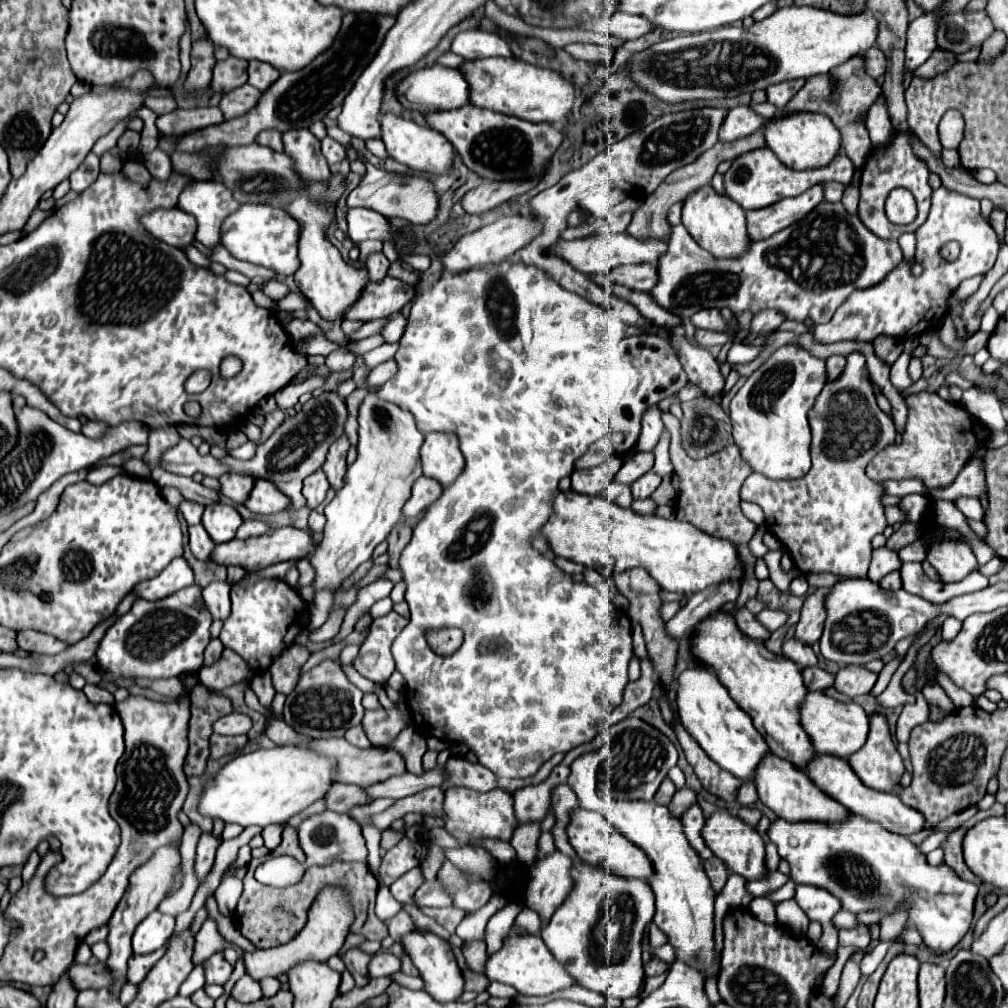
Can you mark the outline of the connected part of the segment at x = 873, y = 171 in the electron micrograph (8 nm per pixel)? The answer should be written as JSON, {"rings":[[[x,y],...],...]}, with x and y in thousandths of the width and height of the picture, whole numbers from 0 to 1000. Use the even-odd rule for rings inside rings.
{"rings":[[[887,130],[885,138],[875,144],[875,146],[867,146],[863,156],[859,158],[857,166],[855,166],[855,178],[853,178],[853,205],[851,205],[851,215],[853,219],[873,237],[879,237],[879,239],[889,239],[895,231],[905,231],[909,229],[921,215],[921,209],[923,209],[923,195],[925,195],[925,186],[921,184],[921,174],[923,174],[923,168],[919,164],[919,160],[915,160],[913,156],[907,154],[907,144],[905,144],[905,138],[909,136],[907,130],[903,132],[891,132]],[[887,186],[899,186],[907,191],[909,195],[909,201],[911,201],[911,215],[907,217],[907,221],[903,223],[887,223],[883,219],[879,219],[879,213],[877,213],[877,199],[881,195],[881,191],[887,188]]]}

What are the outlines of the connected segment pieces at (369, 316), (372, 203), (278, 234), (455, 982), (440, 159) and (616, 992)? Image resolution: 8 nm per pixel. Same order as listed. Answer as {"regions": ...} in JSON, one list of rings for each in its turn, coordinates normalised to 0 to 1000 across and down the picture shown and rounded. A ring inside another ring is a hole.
{"regions":[[[[391,275],[379,279],[365,279],[355,299],[341,311],[341,316],[371,318],[397,309],[411,295],[411,285]]],[[[367,162],[363,166],[365,166],[365,172],[357,180],[357,184],[345,191],[343,201],[347,207],[349,205],[365,205],[365,207],[371,207],[383,215],[399,215],[399,217],[413,221],[413,223],[427,221],[433,215],[435,195],[431,191],[431,186],[423,178],[385,172],[385,170],[373,168]]],[[[244,201],[238,203],[230,213],[220,221],[220,245],[224,245],[234,257],[260,263],[280,273],[290,273],[296,259],[296,221],[286,215],[280,207],[274,207],[264,201]]],[[[413,924],[407,928],[401,928],[401,941],[409,949],[411,957],[417,963],[417,969],[421,971],[421,983],[425,983],[435,995],[448,995],[454,993],[460,985],[460,969],[458,963],[452,955],[450,945],[446,943],[446,936],[431,926],[421,926]]],[[[387,110],[377,114],[377,124],[379,124],[379,140],[383,144],[383,150],[395,162],[405,164],[407,168],[413,168],[413,170],[427,170],[427,172],[440,172],[446,168],[448,156],[450,156],[450,146],[438,132],[435,132],[427,126],[413,124],[411,120],[401,118]]],[[[554,779],[548,787],[548,805],[552,809],[552,818],[548,820],[548,828],[550,828],[550,838],[569,850],[569,884],[563,888],[563,892],[552,902],[552,906],[548,908],[546,916],[538,922],[538,932],[544,938],[544,941],[548,943],[548,947],[562,959],[565,961],[567,969],[571,971],[573,977],[593,983],[601,989],[611,989],[611,991],[623,991],[623,989],[635,989],[639,983],[639,963],[637,963],[637,951],[635,951],[635,932],[637,926],[641,922],[641,918],[647,914],[649,910],[649,886],[645,886],[645,878],[641,878],[641,874],[635,872],[619,872],[613,868],[603,866],[597,860],[587,860],[577,856],[567,838],[563,836],[563,828],[562,828],[562,818],[565,814],[565,807],[567,803],[573,799],[569,785],[563,779]]]]}

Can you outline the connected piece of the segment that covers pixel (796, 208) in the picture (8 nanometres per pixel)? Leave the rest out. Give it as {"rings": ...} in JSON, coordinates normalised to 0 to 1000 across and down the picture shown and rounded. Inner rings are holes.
{"rings":[[[812,182],[792,195],[776,197],[768,203],[740,209],[744,237],[754,239],[784,225],[786,221],[800,215],[806,207],[810,207],[810,203],[813,203],[815,199],[817,199],[817,186]]]}

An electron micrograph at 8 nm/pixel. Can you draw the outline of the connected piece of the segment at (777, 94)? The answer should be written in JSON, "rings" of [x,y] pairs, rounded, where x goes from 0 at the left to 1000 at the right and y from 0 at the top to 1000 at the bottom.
{"rings":[[[776,80],[776,84],[764,84],[764,88],[760,88],[762,102],[770,104],[772,108],[778,108],[782,100],[794,90],[796,84],[798,80]]]}

